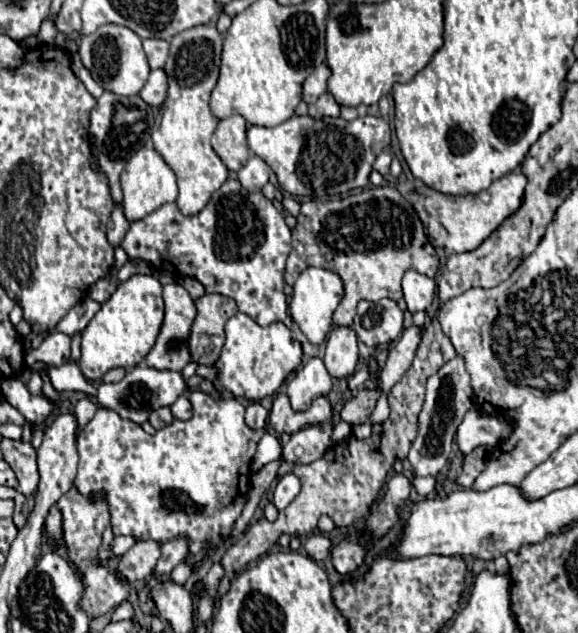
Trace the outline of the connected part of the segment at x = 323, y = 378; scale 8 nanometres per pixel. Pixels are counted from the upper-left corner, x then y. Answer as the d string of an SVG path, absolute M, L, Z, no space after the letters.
M312 357L302 369L288 381L288 397L294 411L306 411L316 395L328 395L332 389L332 377L322 359Z

